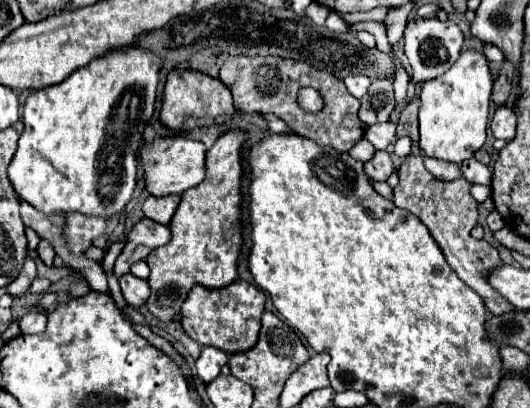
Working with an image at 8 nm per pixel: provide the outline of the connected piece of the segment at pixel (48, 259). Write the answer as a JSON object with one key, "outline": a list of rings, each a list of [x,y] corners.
{"outline":[[[41,239],[39,247],[37,247],[37,253],[39,253],[39,257],[41,257],[47,265],[51,265],[53,259],[55,259],[55,249],[53,249],[53,245],[51,245],[47,239]]]}

